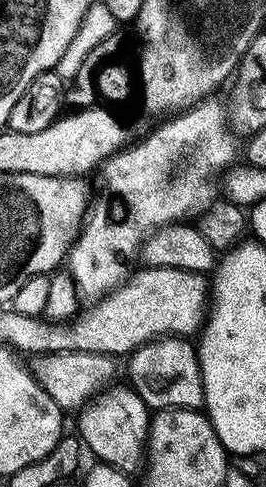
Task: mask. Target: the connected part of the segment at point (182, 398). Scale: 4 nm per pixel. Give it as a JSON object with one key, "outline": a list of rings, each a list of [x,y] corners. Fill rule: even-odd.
{"outline":[[[170,336],[151,340],[131,353],[126,363],[132,371],[131,387],[135,388],[142,402],[146,402],[149,409],[195,408],[200,410],[205,407],[200,353],[191,339]]]}

